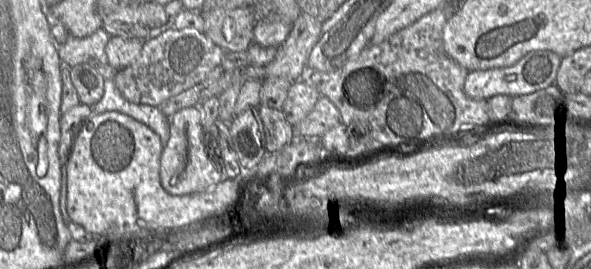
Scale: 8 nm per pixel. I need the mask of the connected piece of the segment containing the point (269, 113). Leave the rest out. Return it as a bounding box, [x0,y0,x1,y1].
[258,104,294,153]

